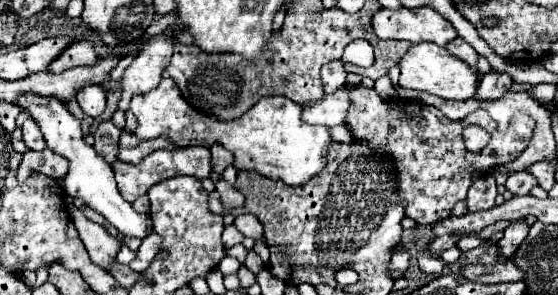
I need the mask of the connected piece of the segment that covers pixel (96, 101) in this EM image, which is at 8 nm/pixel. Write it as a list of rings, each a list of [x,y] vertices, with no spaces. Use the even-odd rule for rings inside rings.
[[[93,84],[93,86],[85,86],[85,90],[77,92],[77,102],[81,106],[81,110],[91,116],[91,118],[99,118],[105,110],[105,92],[101,86]]]

